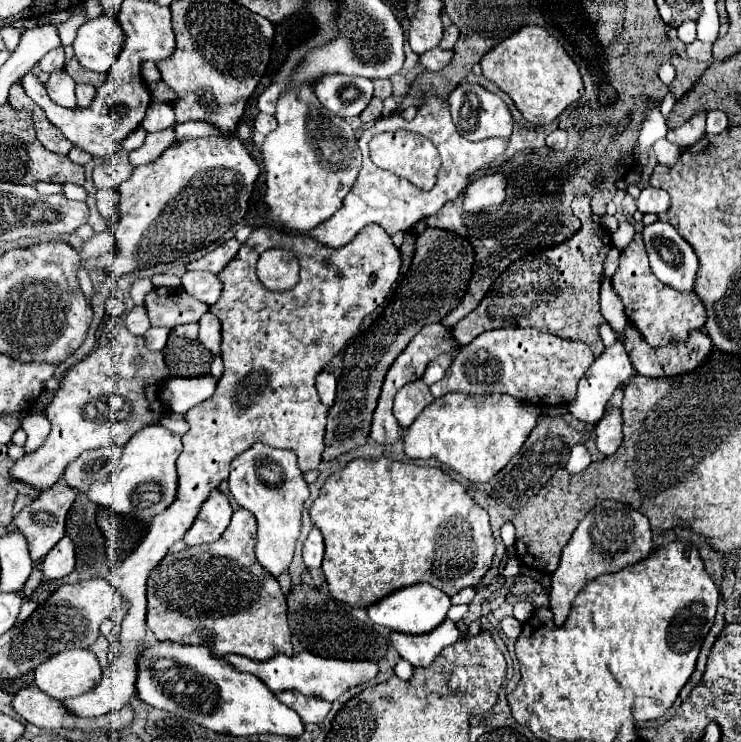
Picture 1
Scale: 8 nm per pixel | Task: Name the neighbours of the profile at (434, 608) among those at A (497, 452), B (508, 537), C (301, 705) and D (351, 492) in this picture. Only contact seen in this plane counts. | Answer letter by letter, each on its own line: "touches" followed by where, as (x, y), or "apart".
A: apart
B: apart
C: apart
D: touches (411, 585)

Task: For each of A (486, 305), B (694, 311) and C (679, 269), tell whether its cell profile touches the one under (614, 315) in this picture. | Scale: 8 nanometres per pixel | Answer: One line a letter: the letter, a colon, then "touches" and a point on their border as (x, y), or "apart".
A: touches (599, 301)
B: touches (619, 298)
C: apart

